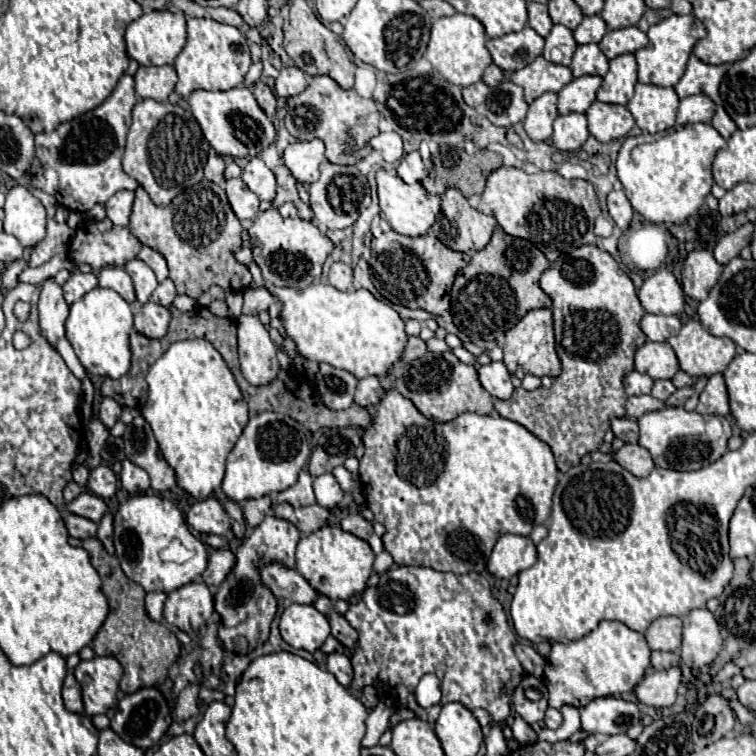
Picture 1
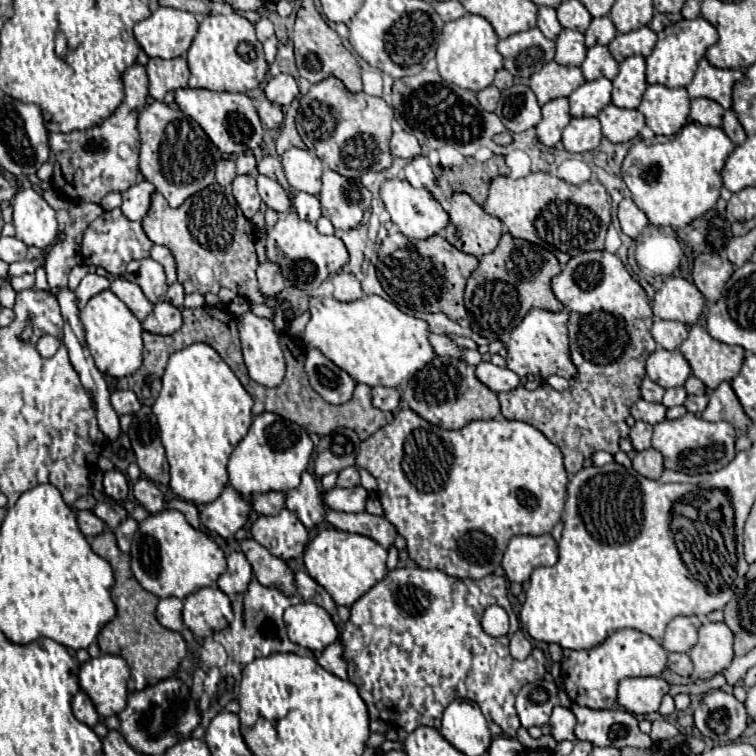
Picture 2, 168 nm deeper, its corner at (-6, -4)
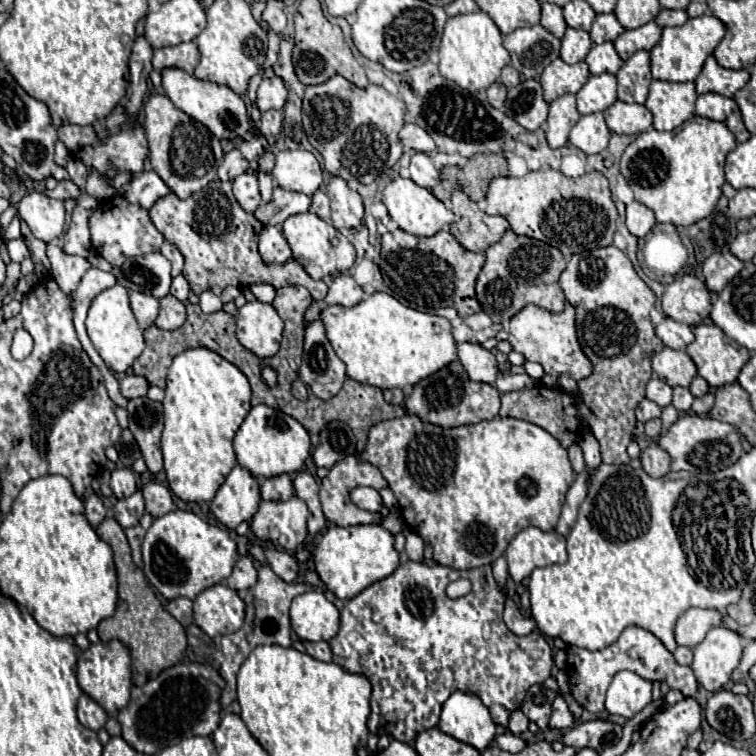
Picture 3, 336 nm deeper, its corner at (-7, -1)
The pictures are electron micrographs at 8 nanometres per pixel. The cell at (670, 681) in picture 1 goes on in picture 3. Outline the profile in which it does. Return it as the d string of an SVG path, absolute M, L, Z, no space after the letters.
M619 671L607 691L605 709L611 715L633 717L651 703L653 683L631 671Z

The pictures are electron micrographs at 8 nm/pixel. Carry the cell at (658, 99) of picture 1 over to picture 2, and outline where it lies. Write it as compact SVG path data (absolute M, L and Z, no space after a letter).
M650 84L638 110L646 116L646 126L654 134L672 136L688 122L690 98L686 88Z

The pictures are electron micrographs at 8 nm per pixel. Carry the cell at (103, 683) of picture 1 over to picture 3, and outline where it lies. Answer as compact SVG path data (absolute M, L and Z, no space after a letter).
M119 641L109 643L95 643L83 655L77 663L77 681L79 687L97 701L111 717L119 713L129 703L129 691L131 691L131 657L129 649Z

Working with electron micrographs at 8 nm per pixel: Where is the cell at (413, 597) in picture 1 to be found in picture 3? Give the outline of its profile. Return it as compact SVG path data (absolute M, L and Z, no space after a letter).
M407 561L395 569L389 577L369 585L357 597L353 597L341 611L339 633L329 641L333 649L333 661L349 673L363 675L371 681L371 715L369 731L387 733L397 741L409 743L417 733L431 729L439 723L441 705L455 691L475 693L483 705L491 711L497 725L507 727L509 717L523 703L527 689L535 683L543 683L553 669L553 653L549 643L539 633L529 633L525 637L513 635L505 621L505 593L495 581L491 567L477 567L467 571L457 571L457 577L471 581L473 589L465 597L449 599L445 587L449 585L449 567L445 565L425 565Z

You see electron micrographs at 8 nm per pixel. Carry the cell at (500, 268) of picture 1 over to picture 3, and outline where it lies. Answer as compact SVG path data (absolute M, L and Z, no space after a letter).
M507 229L501 241L491 245L485 255L487 261L477 277L475 291L481 309L493 321L503 325L529 303L535 303L553 313L563 311L565 295L559 287L559 275L565 269L565 259L559 249L531 237L519 237L511 229Z

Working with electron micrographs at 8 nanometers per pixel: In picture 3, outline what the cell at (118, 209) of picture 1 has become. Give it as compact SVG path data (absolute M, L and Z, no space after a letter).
M151 169L143 171L141 175L135 175L129 183L123 185L123 197L127 197L127 201L131 203L143 205L143 209L151 209L153 203L167 193L171 193L171 189Z

